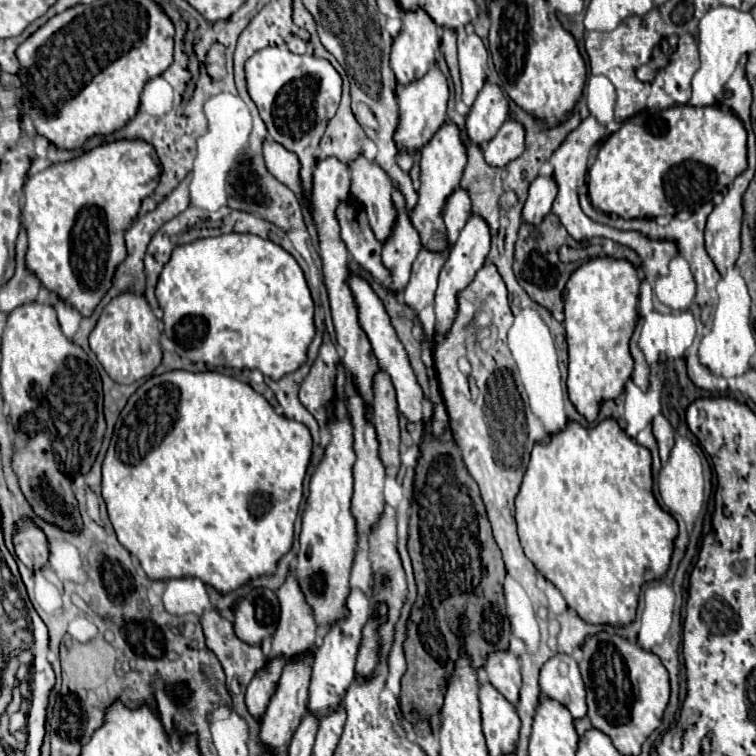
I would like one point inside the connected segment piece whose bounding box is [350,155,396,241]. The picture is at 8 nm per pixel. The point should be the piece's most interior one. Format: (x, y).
(371, 186)

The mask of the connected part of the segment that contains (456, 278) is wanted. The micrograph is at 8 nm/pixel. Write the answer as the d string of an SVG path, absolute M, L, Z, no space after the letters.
M472 213L466 227L460 231L460 237L454 243L448 261L444 263L444 267L440 271L440 281L438 281L438 289L436 289L436 331L438 333L446 333L450 329L450 319L454 319L456 293L462 287L466 287L470 283L470 279L474 277L474 273L484 265L488 251L490 251L490 227L480 215Z

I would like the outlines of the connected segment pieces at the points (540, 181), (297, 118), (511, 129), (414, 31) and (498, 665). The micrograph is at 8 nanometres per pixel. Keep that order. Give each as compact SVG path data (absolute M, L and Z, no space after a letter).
M538 175L530 183L528 199L526 199L526 205L524 205L524 211L522 211L522 219L526 223L532 223L532 225L542 223L544 215L550 213L550 209L552 209L552 203L556 199L556 193L558 193L556 179L552 175L550 177Z
M266 47L254 53L246 61L246 81L248 81L248 93L258 107L262 121L266 123L268 135L298 157L302 197L306 199L308 211L312 213L310 193L312 193L312 171L316 165L316 149L342 97L340 75L322 57L296 55L286 47L284 49Z
M510 117L500 127L500 131L482 147L488 165L504 167L510 161L518 159L522 155L522 151L524 151L524 137L526 137L524 125Z
M414 9L414 11L404 11L402 15L402 29L398 37L392 43L392 53L390 53L390 63L396 73L396 79L400 83L410 83L418 77L422 77L432 65L434 65L434 55L440 45L440 35L436 23L430 19L430 15L424 9Z
M506 649L506 651L490 651L486 655L484 671L488 675L488 681L510 701L518 701L518 691L522 685L520 679L520 661L518 657Z

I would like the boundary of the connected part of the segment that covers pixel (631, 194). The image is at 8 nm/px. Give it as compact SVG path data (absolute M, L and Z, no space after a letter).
M678 105L678 107L670 107L670 109L662 109L658 111L644 111L638 113L634 117L630 117L626 123L622 123L622 127L618 131L614 131L606 143L600 147L600 151L594 157L592 167L588 169L588 195L592 205L596 205L598 209L606 211L606 213L616 213L622 219L644 219L644 217L658 217L658 215L676 215L680 211L698 211L698 207L702 207L704 203L712 203L716 195L722 195L726 191L726 187L746 169L746 127L742 123L742 119L738 115L734 115L730 109L722 109L722 107L692 107L692 105Z

